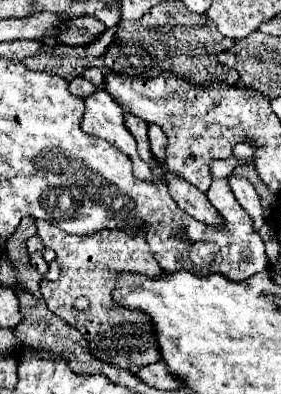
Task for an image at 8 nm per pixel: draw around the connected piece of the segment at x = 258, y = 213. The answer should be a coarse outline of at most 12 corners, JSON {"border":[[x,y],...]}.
{"border":[[228,176],[230,188],[240,206],[264,226],[264,210],[250,180]]}

